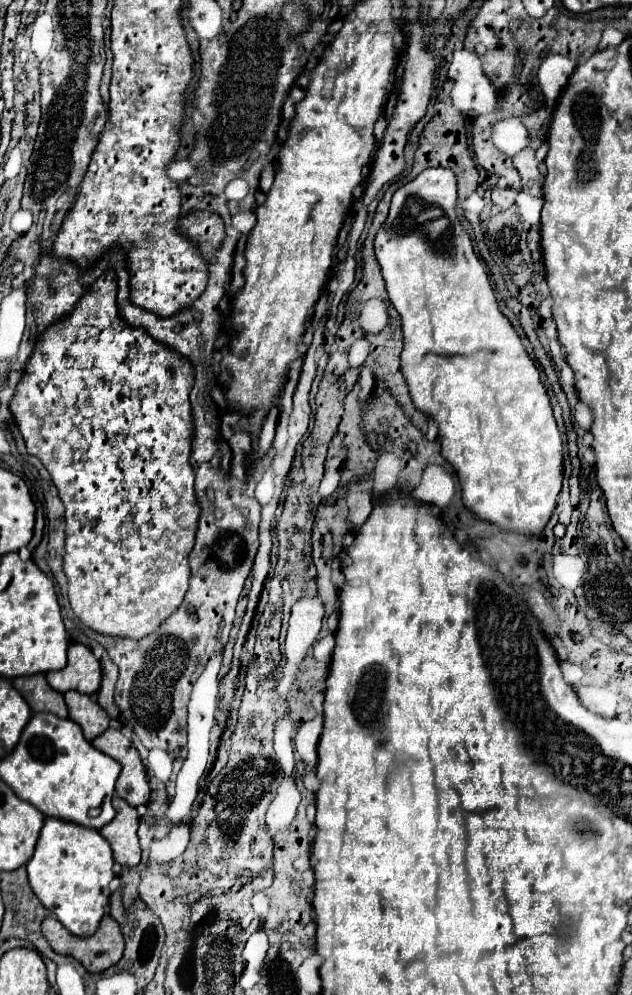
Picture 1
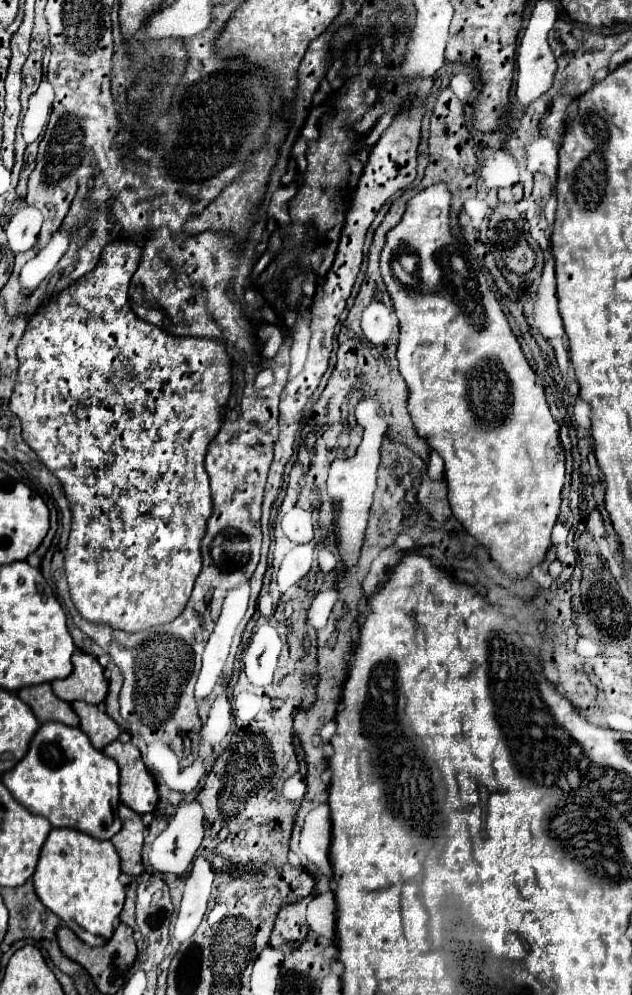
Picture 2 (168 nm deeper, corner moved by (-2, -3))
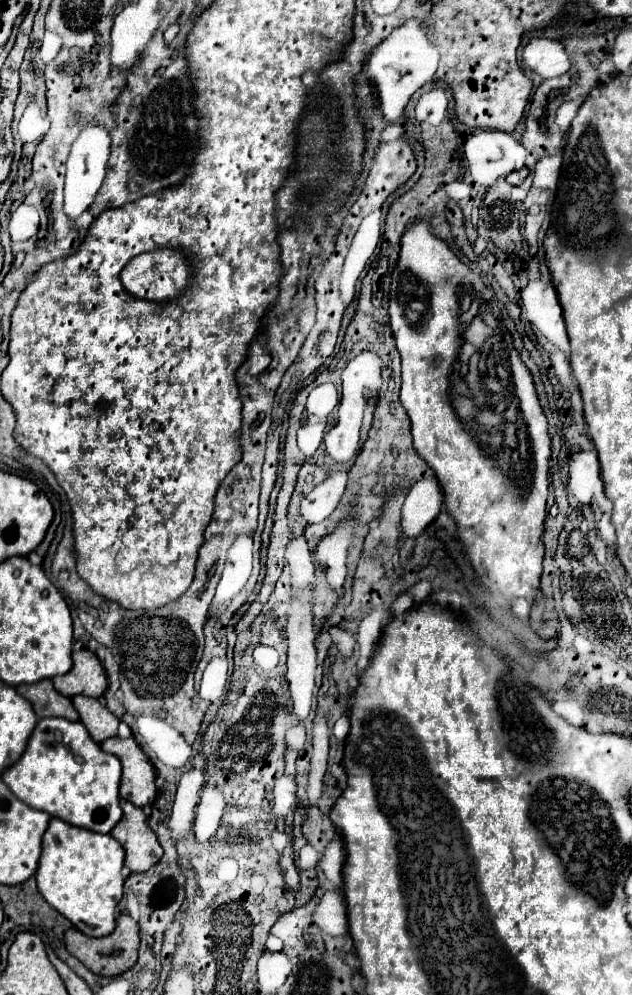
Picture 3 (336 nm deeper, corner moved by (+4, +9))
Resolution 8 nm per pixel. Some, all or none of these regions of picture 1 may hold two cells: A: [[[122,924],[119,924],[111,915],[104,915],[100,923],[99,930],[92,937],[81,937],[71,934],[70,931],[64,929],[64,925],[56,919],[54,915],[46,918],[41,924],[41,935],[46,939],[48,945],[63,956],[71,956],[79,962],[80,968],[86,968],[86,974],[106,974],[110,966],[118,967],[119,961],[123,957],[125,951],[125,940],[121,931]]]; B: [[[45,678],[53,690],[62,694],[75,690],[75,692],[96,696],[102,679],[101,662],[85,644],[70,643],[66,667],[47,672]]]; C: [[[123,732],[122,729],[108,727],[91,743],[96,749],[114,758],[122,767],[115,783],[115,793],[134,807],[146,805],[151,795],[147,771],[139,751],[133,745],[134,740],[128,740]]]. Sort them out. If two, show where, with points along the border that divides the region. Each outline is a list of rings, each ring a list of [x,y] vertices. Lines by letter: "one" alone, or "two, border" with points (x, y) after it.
A: one
B: one
C: one

